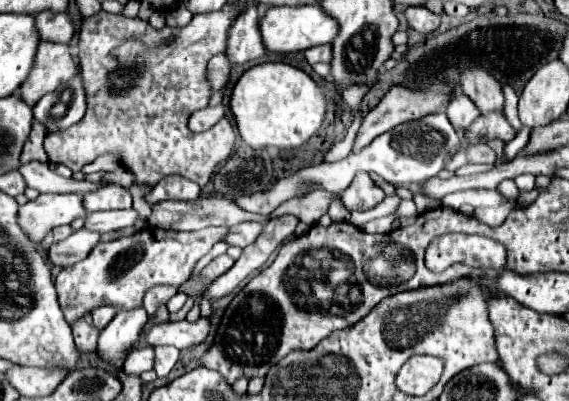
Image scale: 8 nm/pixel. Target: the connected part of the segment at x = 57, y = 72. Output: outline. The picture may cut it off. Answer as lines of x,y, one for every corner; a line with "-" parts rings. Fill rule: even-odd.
40,42
30,78
20,86
20,96
34,106
44,94
54,92
78,74
78,64
68,44

